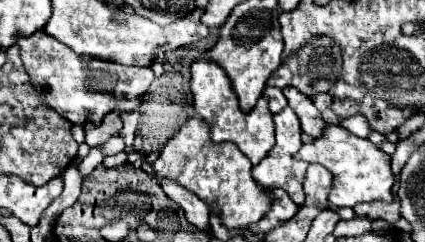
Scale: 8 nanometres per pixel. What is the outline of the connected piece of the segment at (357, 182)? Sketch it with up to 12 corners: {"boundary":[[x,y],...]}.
{"boundary":[[334,124],[298,160],[334,174],[330,206],[394,202],[390,156]]}

